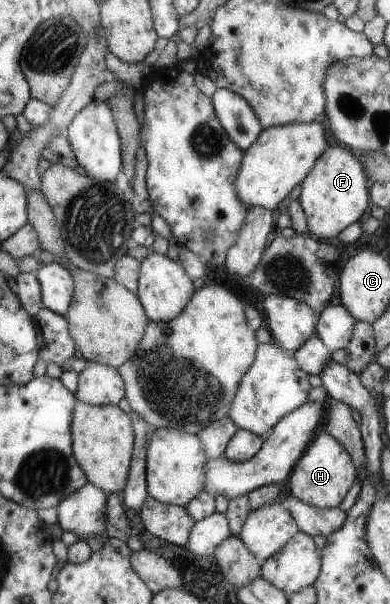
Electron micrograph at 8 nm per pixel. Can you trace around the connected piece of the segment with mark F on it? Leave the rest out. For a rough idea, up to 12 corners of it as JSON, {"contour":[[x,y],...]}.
{"contour":[[326,150],[301,187],[310,235],[338,237],[370,207],[358,152]]}

